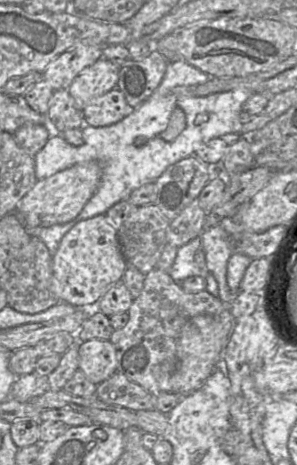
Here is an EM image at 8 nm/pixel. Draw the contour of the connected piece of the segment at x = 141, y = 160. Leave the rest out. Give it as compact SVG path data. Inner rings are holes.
M175 59L168 63L165 75L161 84L155 92L134 111L121 121L108 126L85 125L81 129L83 144L74 146L67 142L61 135L51 136L45 146L34 156L35 173L38 179L43 179L54 175L76 163L95 160L102 166L102 175L99 185L83 207L80 214L70 222L65 224L52 225L50 227L27 228L29 234L38 236L48 249L54 253L62 240L63 236L79 221L105 214L113 205L120 201L127 200L130 193L149 182L155 180L172 164L181 159L194 155L196 149L204 142L212 138L222 137L225 134L239 134L240 129L240 109L244 102L254 93L248 89L233 89L218 92L205 96L188 96L178 98L172 93L175 87L193 86L207 82L211 77L190 65L183 59ZM176 108L180 108L186 116L186 126L184 130L172 141L166 141L164 135L167 133L171 115Z

